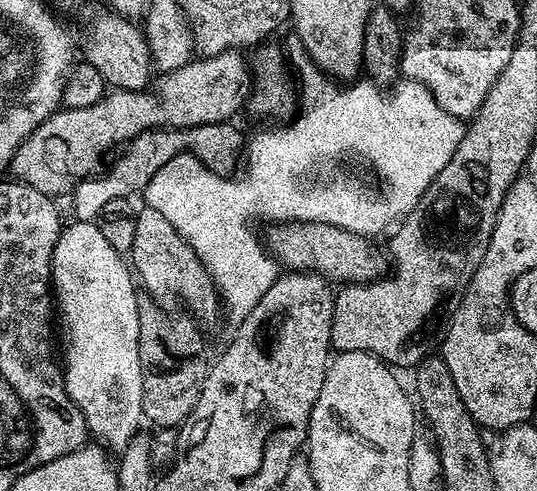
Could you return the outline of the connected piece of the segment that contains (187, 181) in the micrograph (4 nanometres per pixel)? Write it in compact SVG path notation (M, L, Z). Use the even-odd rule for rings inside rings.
M294 36L289 37L288 46L286 45L286 58L290 63L291 69L298 75L299 85L302 87L302 93L298 98L298 113L291 120L285 121L283 124L272 124L269 130L260 130L253 138L249 137L246 142L246 162L248 158L248 167L245 168L244 174L237 173L235 176L224 177L211 171L195 157L193 154L184 153L177 154L168 164L164 164L159 168L157 174L150 180L149 184L142 191L143 201L157 212L162 212L167 220L177 229L189 242L190 248L197 253L201 260L201 264L208 270L212 282L219 291L219 301L226 307L228 305L228 318L232 324L239 324L246 315L254 308L254 304L258 304L258 300L262 300L262 296L266 292L266 288L270 288L270 284L274 284L276 279L282 273L282 267L275 257L266 249L265 243L251 230L252 222L256 222L261 218L267 224L287 224L289 222L321 222L322 224L330 224L337 226L343 230L349 230L355 234L365 236L376 236L376 233L387 224L391 218L399 219L416 207L420 197L426 192L429 184L438 176L438 172L442 172L442 168L446 168L446 164L450 164L450 156L454 156L454 148L458 148L458 144L464 139L466 129L465 123L459 118L450 116L450 112L446 112L436 103L434 96L429 92L421 82L415 82L409 78L397 81L391 88L381 88L371 80L352 80L347 84L341 84L339 81L333 80L325 71L317 68L312 57L304 51L304 45ZM344 154L357 154L364 162L369 162L376 169L378 177L384 181L384 187L381 190L375 190L372 186L367 186L364 182L359 182L356 178L351 178L346 171L340 167L340 161L343 160Z

